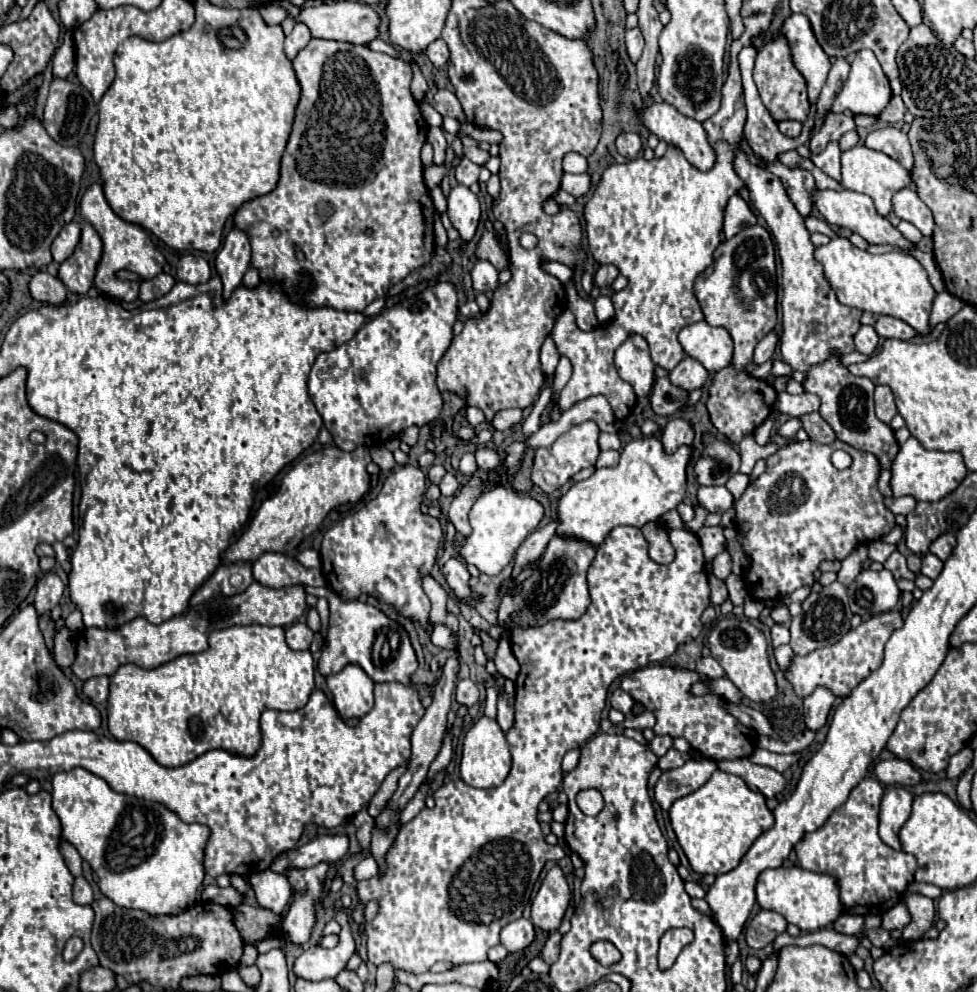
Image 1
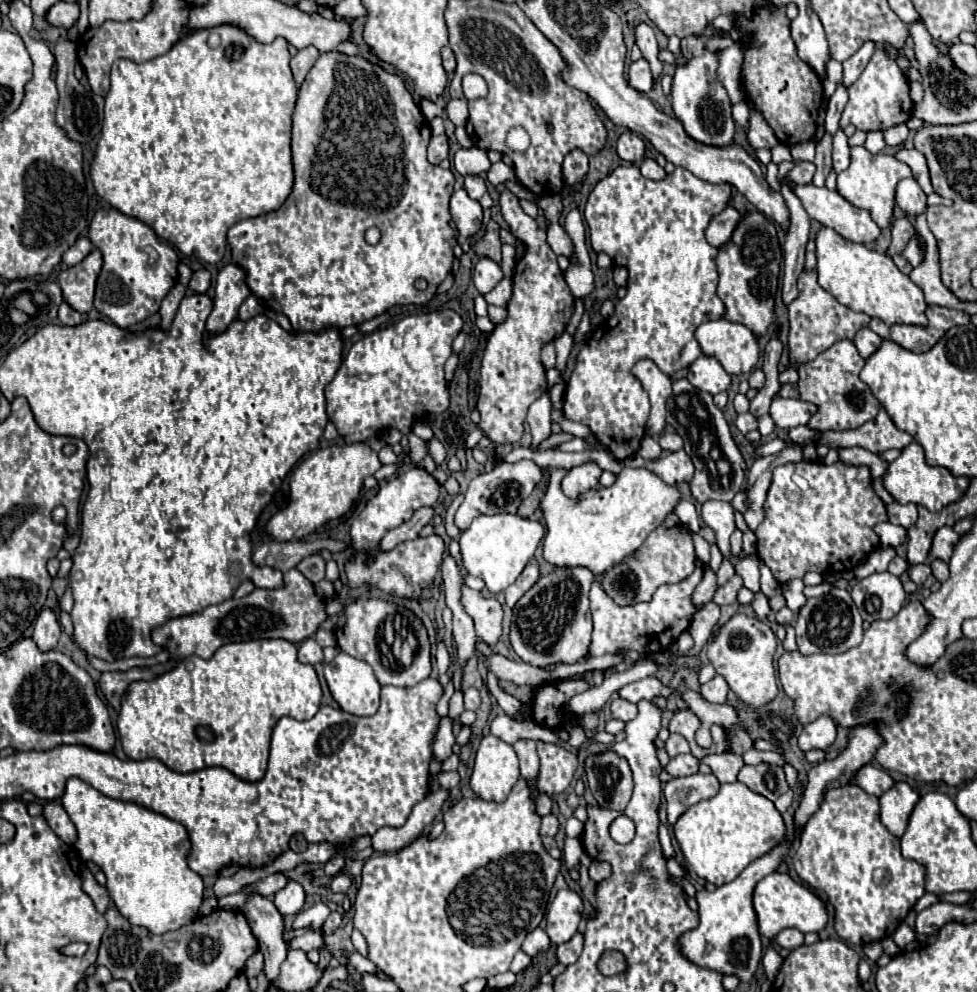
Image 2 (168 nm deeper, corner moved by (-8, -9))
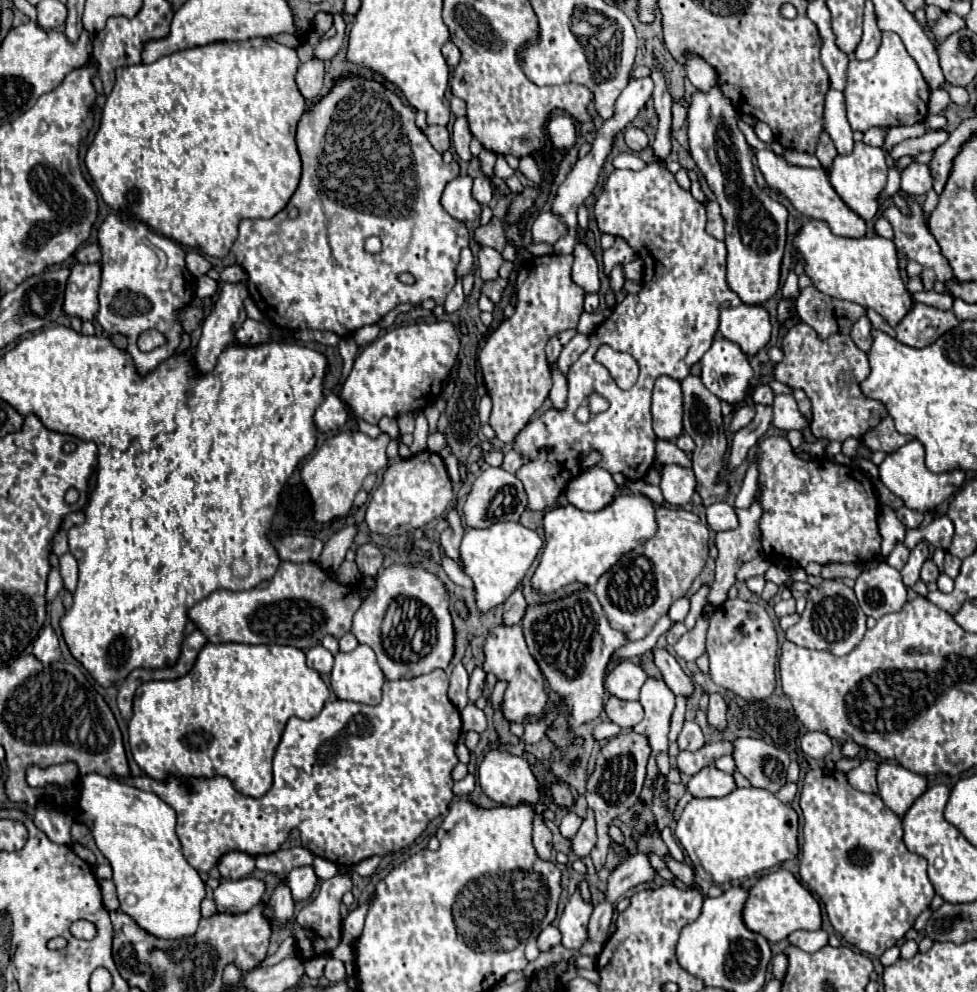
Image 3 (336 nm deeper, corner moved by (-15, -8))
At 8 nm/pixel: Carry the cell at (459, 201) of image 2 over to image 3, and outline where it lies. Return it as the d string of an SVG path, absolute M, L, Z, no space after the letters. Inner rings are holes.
M458 175L452 179L440 199L442 207L458 221L476 221L482 213L480 203L472 197L472 177Z

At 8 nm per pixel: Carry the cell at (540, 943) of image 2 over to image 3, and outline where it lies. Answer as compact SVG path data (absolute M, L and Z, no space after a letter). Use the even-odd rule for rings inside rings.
M548 925L548 927L540 933L540 937L538 937L538 949L540 949L540 951L550 951L550 949L556 947L560 941L562 941L562 935L560 935L558 927Z

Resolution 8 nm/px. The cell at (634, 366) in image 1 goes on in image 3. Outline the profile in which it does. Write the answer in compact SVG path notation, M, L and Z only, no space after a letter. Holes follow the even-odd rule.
M658 377L652 395L654 431L664 441L674 441L682 433L682 389L672 377Z

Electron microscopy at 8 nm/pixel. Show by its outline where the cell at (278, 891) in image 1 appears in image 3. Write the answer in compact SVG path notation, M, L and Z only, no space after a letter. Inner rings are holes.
M304 865L304 867L296 867L290 871L288 875L288 885L292 889L292 895L296 901L302 901L302 899L308 899L316 887L316 873L314 873L314 867L310 865Z

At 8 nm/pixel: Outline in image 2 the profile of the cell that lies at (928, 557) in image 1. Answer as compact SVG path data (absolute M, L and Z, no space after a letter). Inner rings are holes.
M933 560L931 570L933 570L933 576L937 578L937 582L945 582L949 578L949 566L943 560Z

